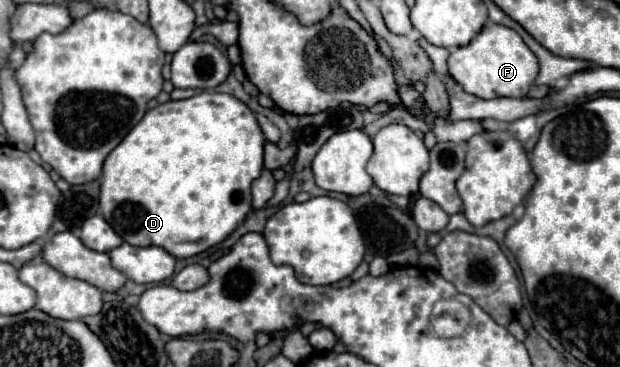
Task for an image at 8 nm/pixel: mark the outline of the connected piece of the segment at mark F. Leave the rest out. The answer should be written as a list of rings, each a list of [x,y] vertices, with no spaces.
[[[486,23],[476,39],[468,45],[458,47],[448,59],[450,75],[462,85],[466,93],[472,93],[482,99],[494,97],[526,97],[528,89],[534,85],[534,77],[538,77],[538,57],[530,53],[526,43],[514,33],[514,29]]]

